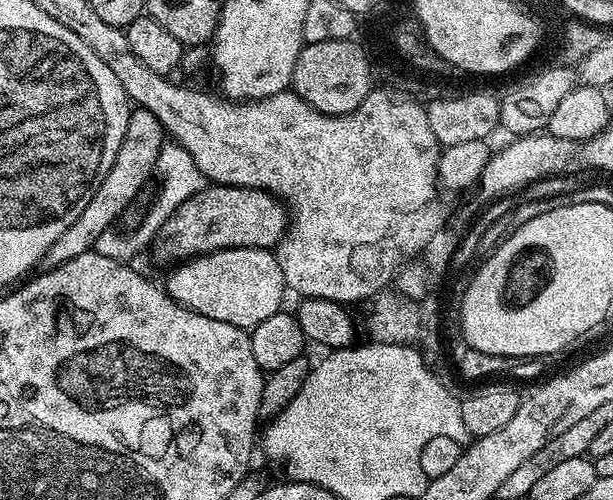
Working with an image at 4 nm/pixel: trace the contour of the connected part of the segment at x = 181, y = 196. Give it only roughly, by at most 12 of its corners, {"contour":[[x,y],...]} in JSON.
{"contour":[[166,141],[157,157],[161,183],[149,211],[130,230],[95,240],[99,256],[132,263],[157,232],[207,185],[191,152]]}

